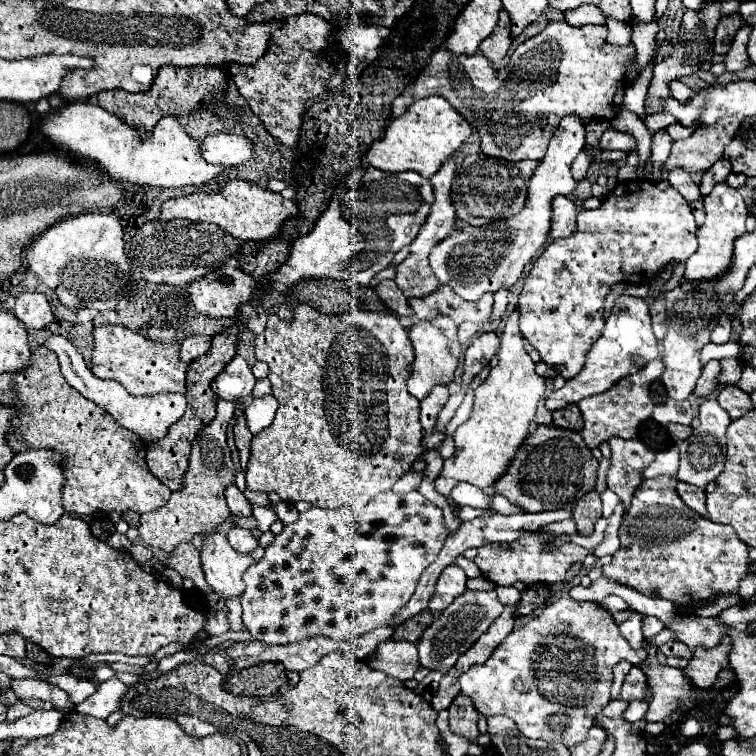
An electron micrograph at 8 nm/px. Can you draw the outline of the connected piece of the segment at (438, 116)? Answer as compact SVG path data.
M429 96L413 102L399 118L391 120L381 140L375 140L367 152L367 160L373 168L383 172L419 172L423 178L431 178L443 162L457 152L457 148L469 138L471 124L441 96Z

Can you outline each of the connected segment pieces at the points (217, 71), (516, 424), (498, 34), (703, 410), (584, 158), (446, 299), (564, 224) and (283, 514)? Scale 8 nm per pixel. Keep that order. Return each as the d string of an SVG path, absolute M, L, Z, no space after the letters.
M165 66L159 70L159 76L155 78L155 82L151 84L151 88L147 92L131 94L131 92L123 92L123 90L117 90L117 92L105 90L105 92L97 94L97 102L107 112L117 114L123 122L137 128L139 132L145 132L145 136L149 136L149 132L153 130L153 124L157 124L157 120L161 116L165 116L165 114L189 114L189 112L197 110L201 106L201 102L207 102L215 96L223 96L225 88L227 88L227 66L185 68L185 70Z
M517 310L507 318L505 334L499 348L499 364L491 368L485 384L475 390L473 412L469 420L463 422L453 434L457 450L451 458L445 460L443 470L435 480L435 490L443 494L447 502L455 508L455 516L459 516L459 504L451 498L451 490L459 482L469 482L481 490L489 490L507 472L507 466L511 464L525 436L529 434L537 404L547 390L545 378L535 374L535 362L523 348L523 334L519 332L517 318Z
M499 12L499 22L497 28L493 30L493 34L489 38L485 38L479 46L479 52L491 60L491 62L499 62L505 58L507 50L511 46L511 36L509 36L509 16L505 16L505 12Z
M709 396L699 406L699 420L701 424L693 430L693 434L687 440L679 442L681 464L679 464L677 480L693 484L697 488L705 488L709 482L715 480L715 476L721 474L725 466L725 452L727 452L725 450L725 430L731 424L731 418L729 418L729 412L719 406L715 396Z
M583 150L583 152L573 160L573 164L571 164L573 178L575 178L577 182L583 180L583 178L587 178L587 170L589 170L589 166L591 166L591 156L589 156L587 150Z
M441 286L437 292L425 298L411 298L411 308L415 310L415 318L433 320L433 316L449 316L455 324L461 322L485 322L491 316L493 294L485 294L479 302L465 302L455 296L449 286Z
M557 196L553 200L553 228L551 236L553 238L569 238L571 234L577 232L577 204L569 200L567 196Z
M275 502L273 504L275 508L275 514L279 518L279 522L285 526L285 524L293 524L297 518L299 518L299 512L295 508L295 504L289 504L289 502Z

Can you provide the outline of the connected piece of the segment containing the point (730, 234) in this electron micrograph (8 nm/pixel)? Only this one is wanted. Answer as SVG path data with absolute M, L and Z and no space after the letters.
M717 184L717 188L713 188L713 192L707 198L703 198L703 204L705 204L707 218L705 218L705 224L697 230L699 248L685 262L687 270L685 270L683 278L691 284L703 282L703 280L719 280L729 272L731 260L733 260L733 242L741 234L745 234L745 220L749 214L739 190L735 190L727 184Z

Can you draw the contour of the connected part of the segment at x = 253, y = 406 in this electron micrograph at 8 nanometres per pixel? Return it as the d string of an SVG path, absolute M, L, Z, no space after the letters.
M273 394L253 398L251 404L245 408L245 418L247 418L247 428L267 428L271 426L275 412L277 412L277 398Z

